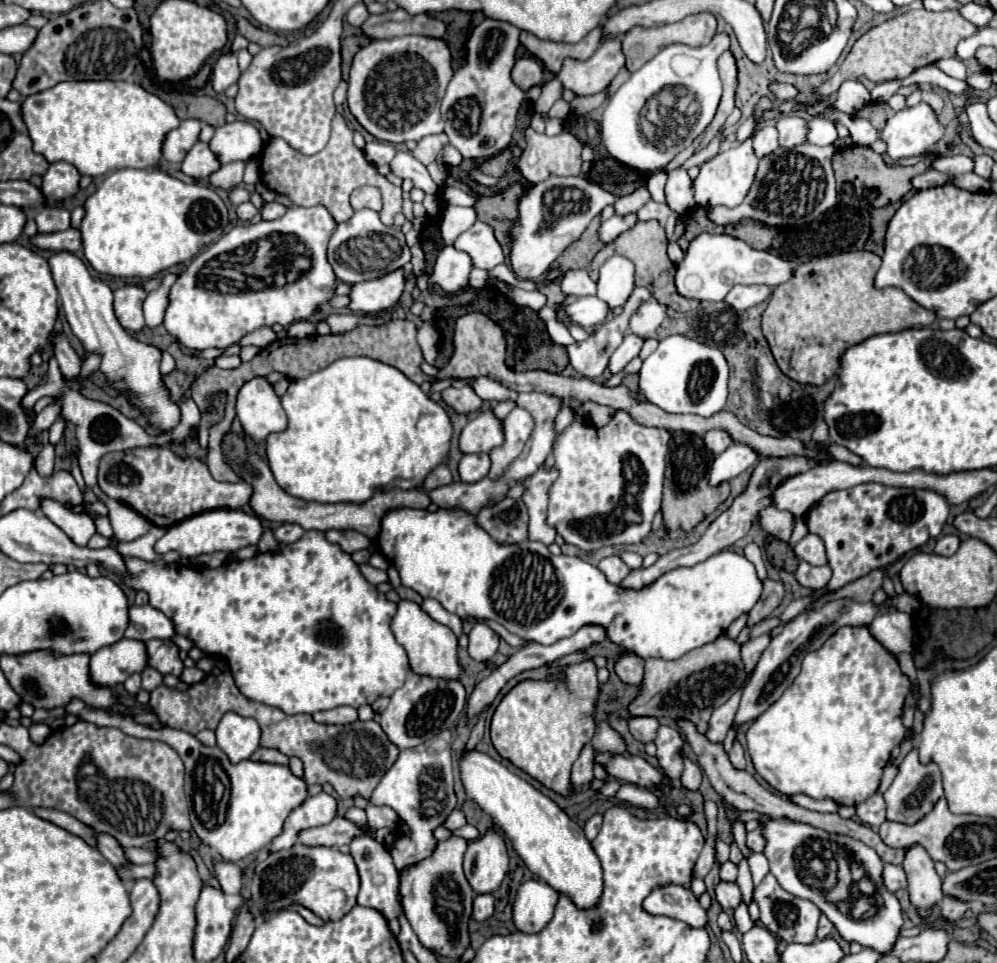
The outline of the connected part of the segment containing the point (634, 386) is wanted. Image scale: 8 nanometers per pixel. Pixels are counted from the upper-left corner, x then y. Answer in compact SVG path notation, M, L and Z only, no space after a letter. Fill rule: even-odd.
M635 373L635 375L625 375L625 377L623 377L623 385L631 391L631 395L635 395L635 399L647 403L645 395L639 391L639 375L637 375L637 373Z

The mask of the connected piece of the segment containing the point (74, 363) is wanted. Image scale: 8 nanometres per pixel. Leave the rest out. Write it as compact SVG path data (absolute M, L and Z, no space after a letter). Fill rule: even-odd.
M51 335L49 337L49 343L55 345L55 359L59 363L59 369L63 373L65 379L75 379L81 371L81 359L79 355L71 349L71 345L67 343L67 337L65 335Z

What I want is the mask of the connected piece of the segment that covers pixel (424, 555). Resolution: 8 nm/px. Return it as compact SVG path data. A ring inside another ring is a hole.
M421 509L389 511L383 517L381 533L375 545L377 551L397 567L401 583L405 587L411 587L421 597L437 599L447 611L459 615L461 619L469 615L477 619L493 619L501 623L509 633L543 645L551 645L557 639L569 637L587 623L603 625L613 643L635 651L643 659L661 657L665 661L675 661L697 647L713 643L737 617L753 609L763 591L763 583L759 581L753 563L745 555L733 551L719 551L695 567L669 571L661 575L651 587L639 591L621 591L617 585L609 583L595 565L579 557L555 557L543 543L495 543L481 527L475 525L473 515L459 509L439 509L435 513Z

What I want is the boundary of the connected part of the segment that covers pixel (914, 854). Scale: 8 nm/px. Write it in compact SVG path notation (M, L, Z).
M911 845L907 849L903 869L907 873L909 901L925 921L929 919L933 907L943 899L941 891L943 879L937 875L927 851L919 845Z

